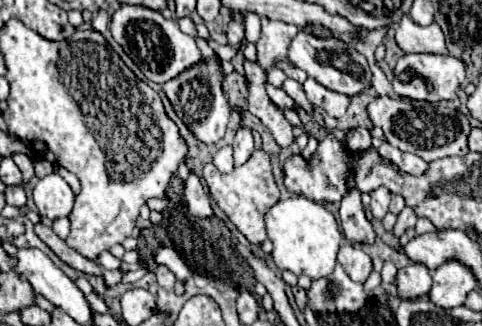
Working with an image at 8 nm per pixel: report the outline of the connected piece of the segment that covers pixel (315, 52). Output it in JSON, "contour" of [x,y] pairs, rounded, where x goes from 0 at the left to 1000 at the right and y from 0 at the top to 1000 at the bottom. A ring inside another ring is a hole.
{"contour":[[[618,98],[598,141],[598,184],[627,209],[643,239],[660,245],[668,264],[718,294],[739,294],[768,264],[768,209],[759,178],[734,141],[697,117],[660,117],[639,98]]]}

